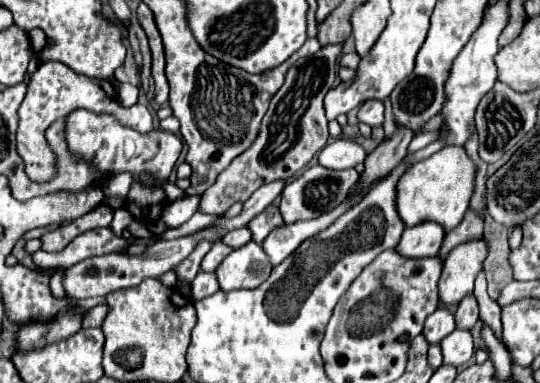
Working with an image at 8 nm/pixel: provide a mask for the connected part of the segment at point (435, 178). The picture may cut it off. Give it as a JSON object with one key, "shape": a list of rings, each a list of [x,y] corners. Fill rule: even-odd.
{"shape":[[[443,147],[425,161],[411,165],[397,181],[397,213],[407,227],[435,221],[445,231],[457,227],[469,207],[469,197],[473,193],[475,165],[467,157],[465,149]]]}

